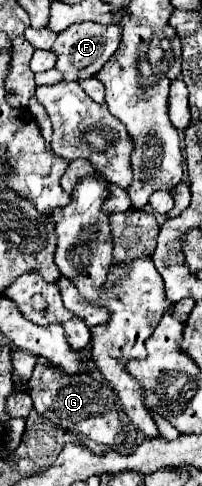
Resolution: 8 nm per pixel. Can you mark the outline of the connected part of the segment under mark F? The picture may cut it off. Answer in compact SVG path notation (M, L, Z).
M95 22L73 24L67 30L59 32L51 50L57 54L55 68L63 74L63 82L85 80L85 78L95 76L101 70L101 66L119 48L119 38L121 38L121 32L117 30L117 26L101 26L101 24L95 24Z

